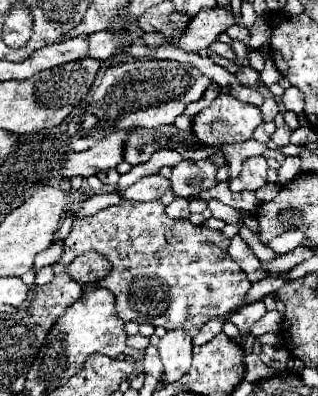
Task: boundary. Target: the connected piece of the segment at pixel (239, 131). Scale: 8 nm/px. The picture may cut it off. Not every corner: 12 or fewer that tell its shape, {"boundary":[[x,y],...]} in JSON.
{"boundary":[[221,93],[193,117],[193,133],[217,167],[223,145],[251,139],[257,105]]}

